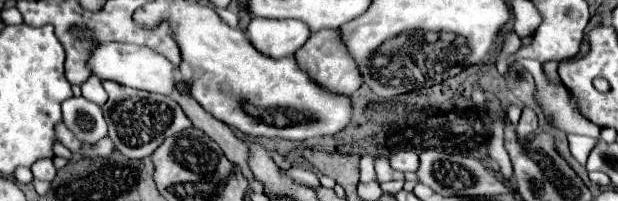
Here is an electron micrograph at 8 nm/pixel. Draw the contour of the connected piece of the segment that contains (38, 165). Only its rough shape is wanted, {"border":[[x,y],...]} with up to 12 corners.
{"border":[[42,159],[32,165],[34,179],[52,181],[56,169],[52,159]]}

